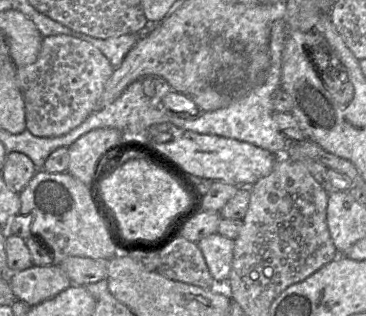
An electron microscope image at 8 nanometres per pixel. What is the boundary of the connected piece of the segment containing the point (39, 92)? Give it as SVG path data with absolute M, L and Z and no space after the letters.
M65 34L43 37L36 61L16 70L16 83L24 101L26 130L37 137L54 138L78 127L95 111L96 102L113 71L109 60L87 41Z

